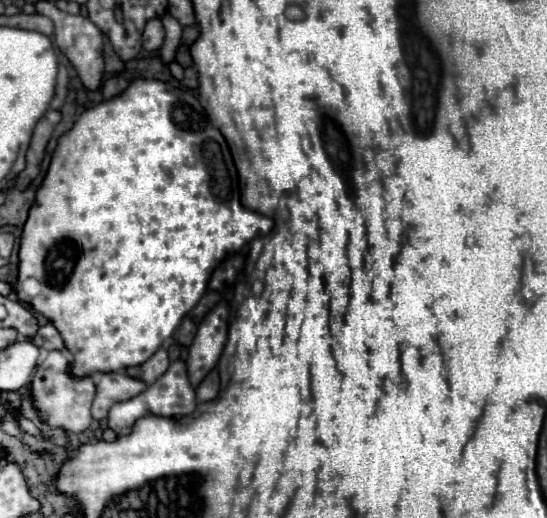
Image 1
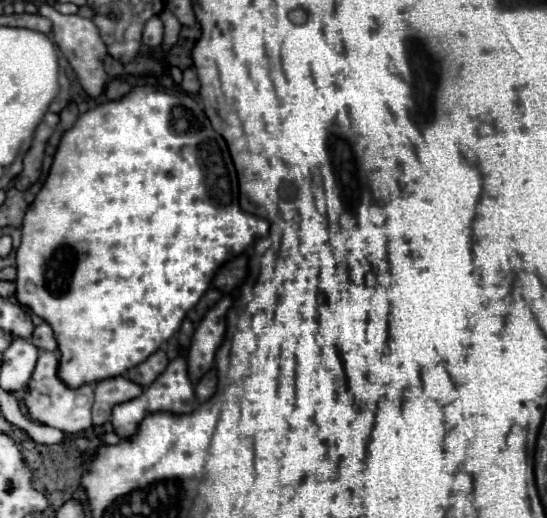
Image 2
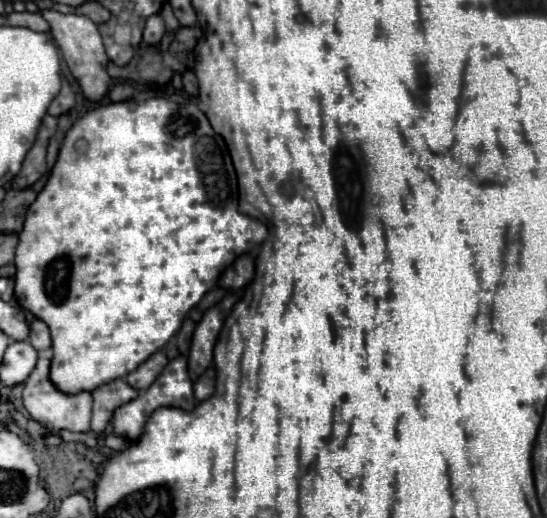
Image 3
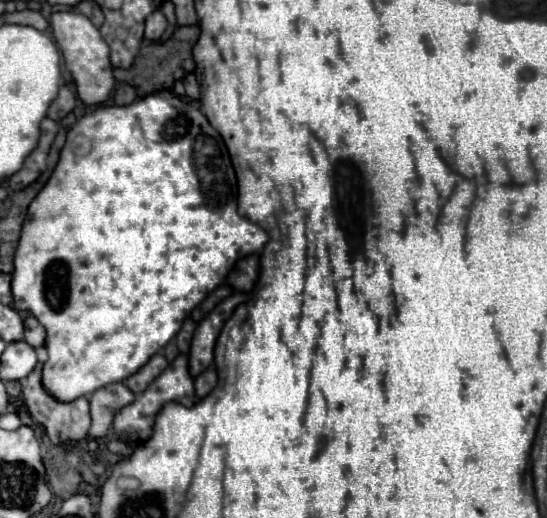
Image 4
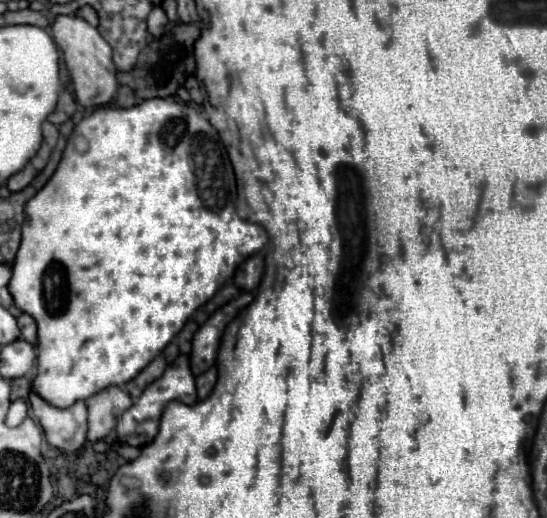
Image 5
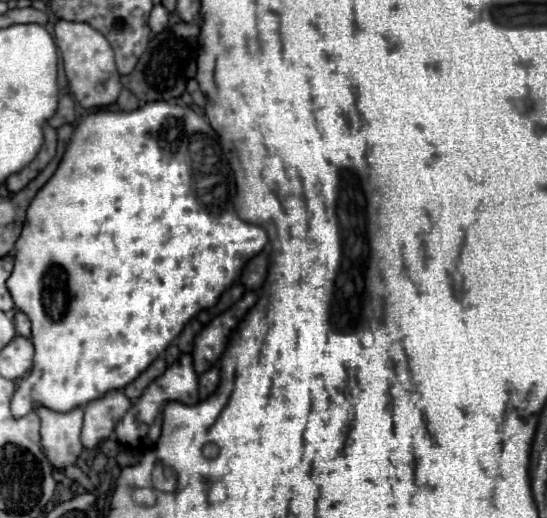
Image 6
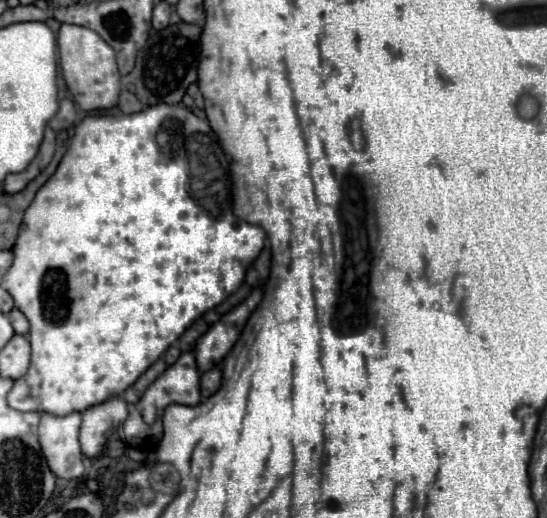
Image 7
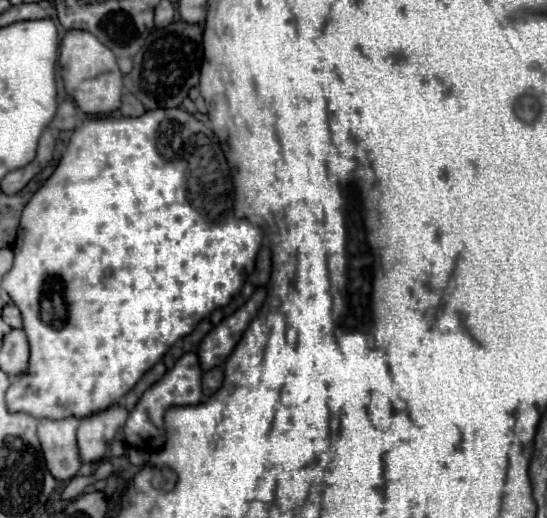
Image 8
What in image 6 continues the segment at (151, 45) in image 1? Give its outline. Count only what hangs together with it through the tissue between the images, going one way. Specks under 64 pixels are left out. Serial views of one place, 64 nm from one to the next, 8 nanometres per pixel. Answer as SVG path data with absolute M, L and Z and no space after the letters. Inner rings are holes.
M162 4L154 6L152 14L150 14L150 28L152 28L152 32L156 32L156 34L162 32L166 28L166 24L168 24L168 10Z

